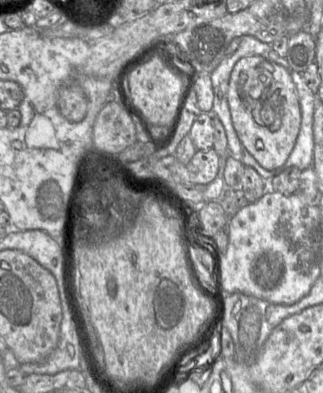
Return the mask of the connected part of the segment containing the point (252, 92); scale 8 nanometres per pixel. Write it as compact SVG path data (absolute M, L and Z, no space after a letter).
M263 56L241 58L230 75L228 104L234 129L247 151L266 170L281 167L295 146L301 125L299 99L289 71Z

